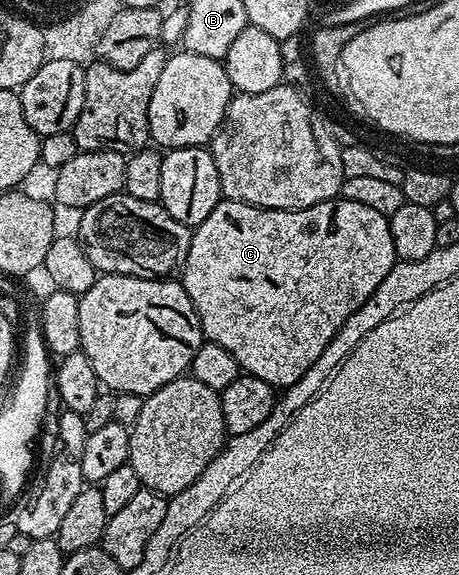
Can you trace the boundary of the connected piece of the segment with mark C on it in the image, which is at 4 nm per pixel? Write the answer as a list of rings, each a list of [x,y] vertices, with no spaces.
[[[338,197],[307,209],[280,211],[222,198],[207,213],[207,221],[192,228],[179,281],[199,313],[206,340],[223,345],[244,374],[254,375],[274,389],[284,389],[295,385],[315,365],[331,337],[375,293],[379,281],[398,261],[389,216],[375,213],[359,201]]]

